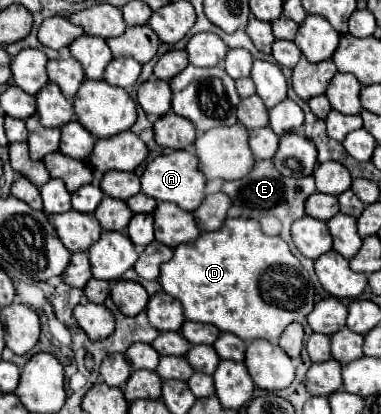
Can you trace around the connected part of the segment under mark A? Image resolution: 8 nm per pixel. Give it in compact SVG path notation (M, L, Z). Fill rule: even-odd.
M173 150L169 154L157 156L151 164L147 164L147 168L141 176L141 190L155 200L173 202L179 208L193 212L195 206L199 206L199 202L203 202L203 198L205 198L205 182L207 180L201 172L197 156L189 150Z

